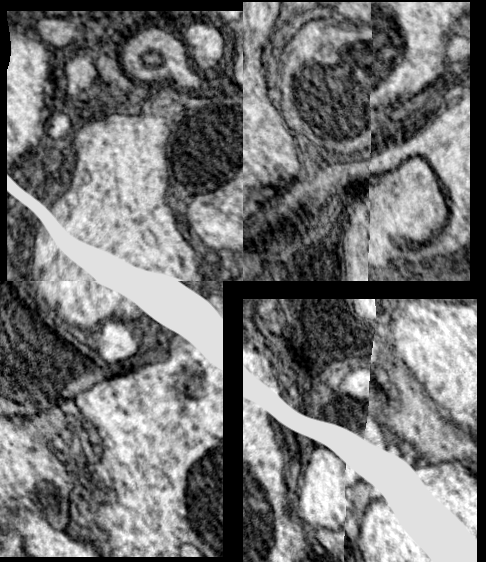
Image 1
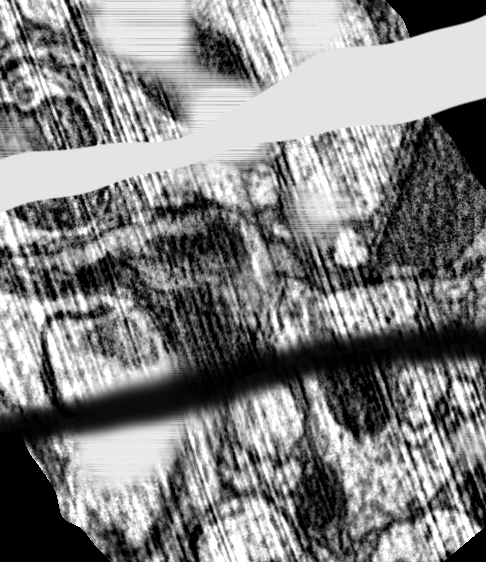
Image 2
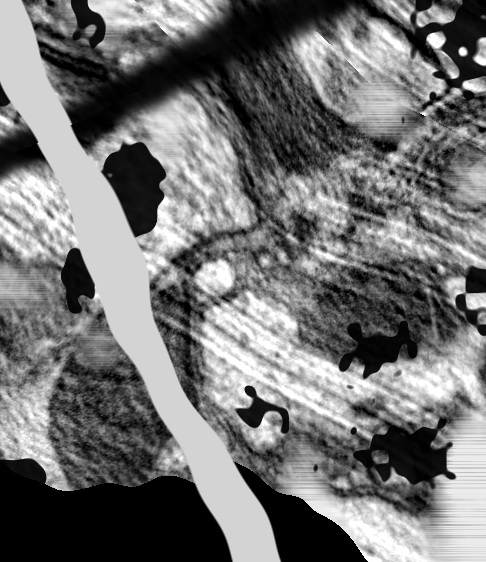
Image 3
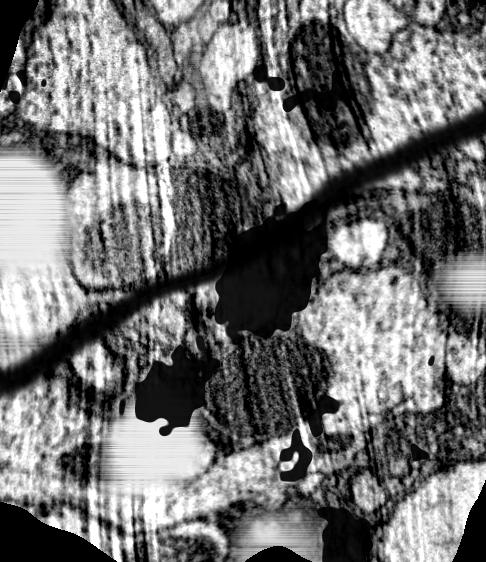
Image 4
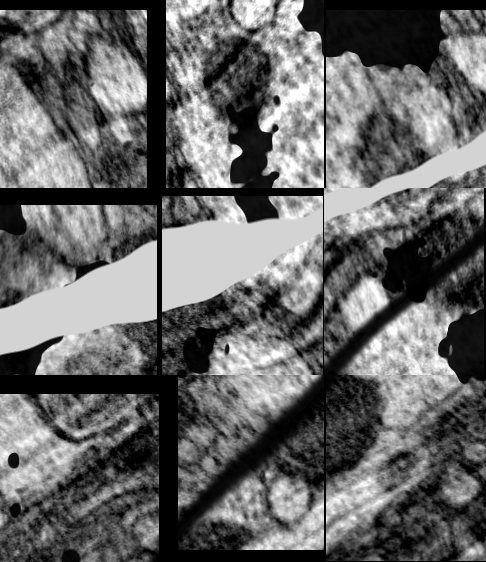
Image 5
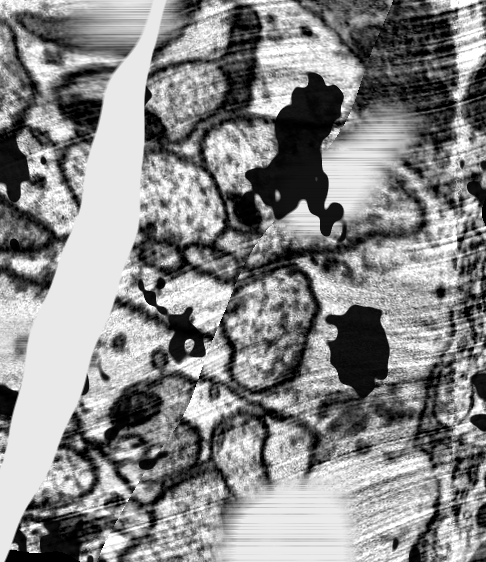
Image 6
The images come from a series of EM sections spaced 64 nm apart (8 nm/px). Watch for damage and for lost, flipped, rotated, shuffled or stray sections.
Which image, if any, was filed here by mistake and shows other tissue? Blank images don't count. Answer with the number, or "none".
6

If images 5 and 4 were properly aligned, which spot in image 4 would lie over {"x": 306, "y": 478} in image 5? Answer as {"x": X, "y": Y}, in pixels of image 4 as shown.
{"x": 219, "y": 440}

